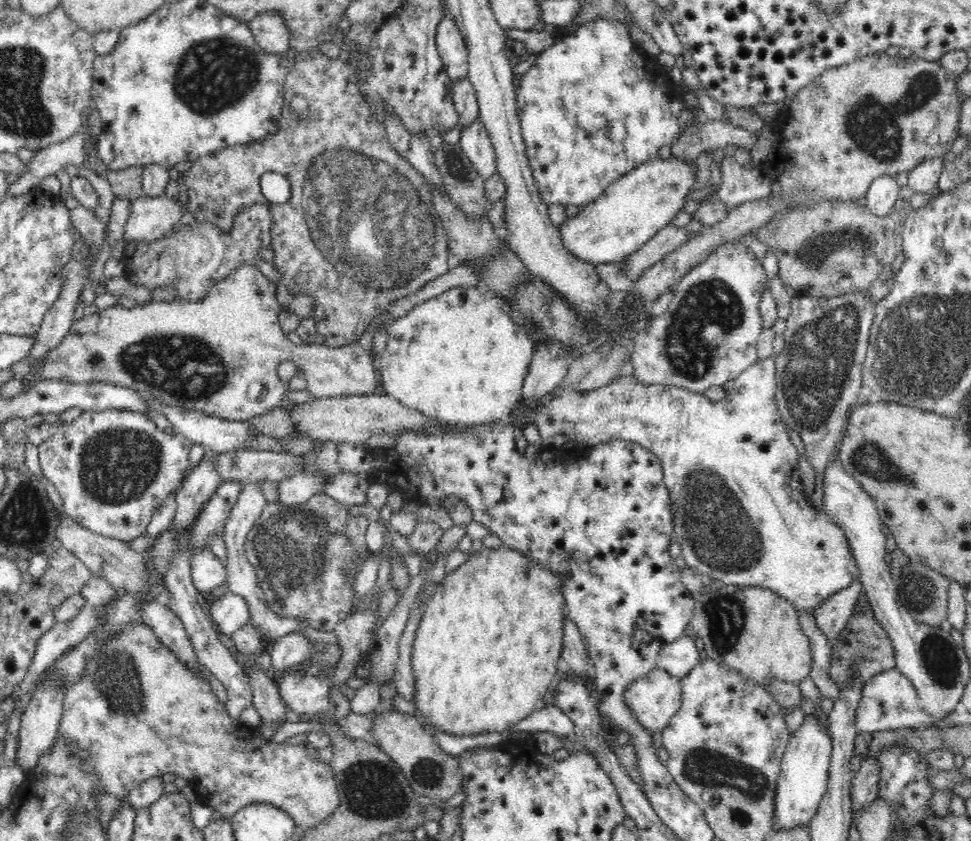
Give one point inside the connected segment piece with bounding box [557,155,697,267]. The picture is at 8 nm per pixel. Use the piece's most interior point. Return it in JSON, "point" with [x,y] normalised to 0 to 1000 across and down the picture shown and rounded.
{"point":[653,247]}

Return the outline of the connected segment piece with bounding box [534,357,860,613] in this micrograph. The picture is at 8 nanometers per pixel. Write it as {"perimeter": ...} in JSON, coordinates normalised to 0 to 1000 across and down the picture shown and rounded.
{"perimeter":[[[796,424],[780,427],[780,429],[763,442],[754,457],[750,457],[749,470],[744,476],[734,478],[728,471],[716,467],[698,459],[686,459],[681,457],[663,458],[651,445],[639,445],[624,459],[595,466],[593,463],[573,461],[568,467],[568,476],[558,482],[550,499],[555,515],[557,516],[558,530],[570,534],[579,532],[584,524],[595,526],[599,529],[615,529],[630,522],[643,522],[659,527],[669,537],[676,539],[683,553],[683,571],[688,585],[690,585],[692,618],[694,634],[700,649],[706,673],[717,677],[723,683],[728,683],[734,690],[744,690],[746,694],[758,698],[785,698],[798,704],[815,716],[822,725],[836,728],[853,709],[860,707],[868,699],[873,699],[880,690],[885,690],[886,677],[877,659],[876,649],[871,640],[870,633],[847,606],[839,606],[832,600],[832,592],[828,589],[827,576],[823,567],[822,536],[814,522],[809,510],[809,503],[805,499],[801,482],[798,477],[799,468],[799,434]]]}

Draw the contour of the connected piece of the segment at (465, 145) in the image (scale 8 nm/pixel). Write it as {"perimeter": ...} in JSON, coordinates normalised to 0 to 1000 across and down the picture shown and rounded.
{"perimeter":[[[493,138],[475,152],[472,174],[496,212],[505,212],[512,203],[510,178]]]}

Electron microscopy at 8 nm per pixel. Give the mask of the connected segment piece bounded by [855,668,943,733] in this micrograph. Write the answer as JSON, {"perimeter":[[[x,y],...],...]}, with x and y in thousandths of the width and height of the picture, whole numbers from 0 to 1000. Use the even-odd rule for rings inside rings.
{"perimeter":[[[925,795],[905,800],[900,804],[896,812],[889,817],[889,832],[884,839],[881,860],[887,872],[900,872],[903,869],[917,869],[939,866],[965,866],[964,861],[971,855],[962,855],[962,853],[952,848],[947,842],[947,834],[943,826],[943,819],[939,811],[931,805]]]}

